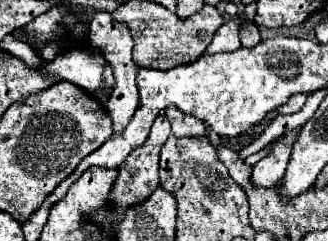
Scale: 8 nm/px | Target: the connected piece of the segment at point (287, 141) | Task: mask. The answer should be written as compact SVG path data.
M301 126L287 132L285 138L279 140L273 146L271 154L255 164L255 170L253 170L253 176L251 176L253 186L257 186L257 188L273 188L275 184L279 184L279 180L283 178L287 160L289 160L291 144L293 144L293 140L296 140L300 130Z

